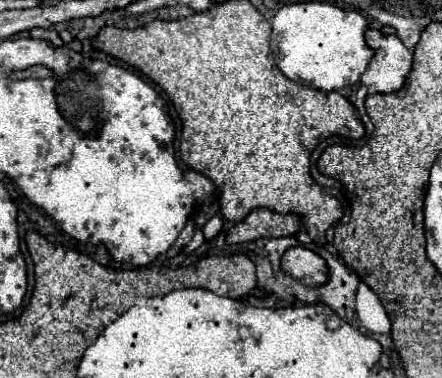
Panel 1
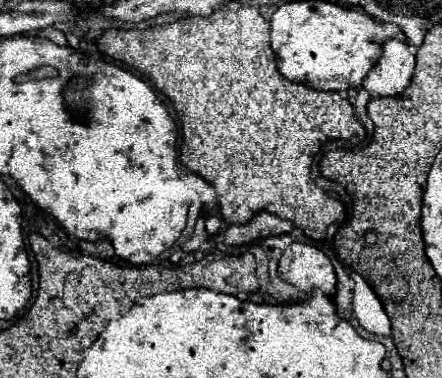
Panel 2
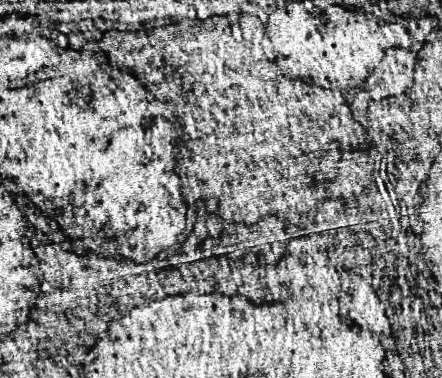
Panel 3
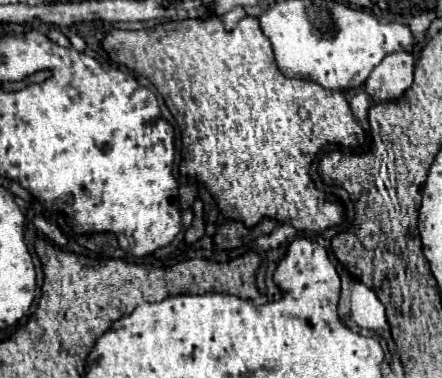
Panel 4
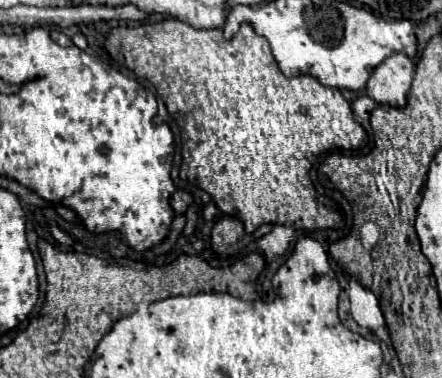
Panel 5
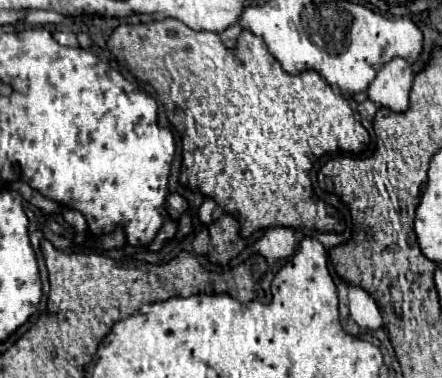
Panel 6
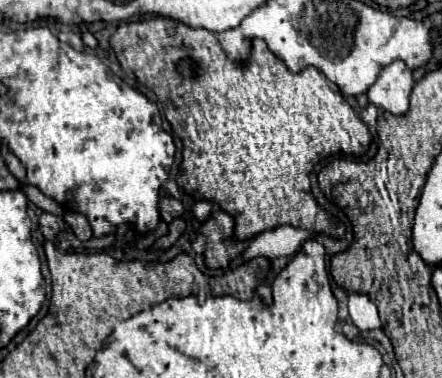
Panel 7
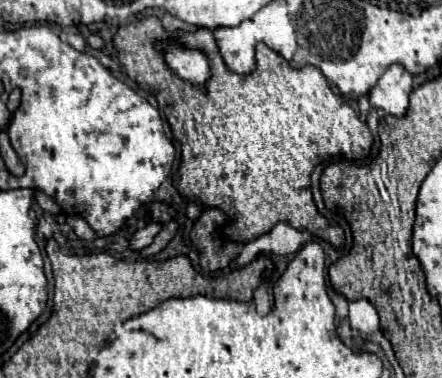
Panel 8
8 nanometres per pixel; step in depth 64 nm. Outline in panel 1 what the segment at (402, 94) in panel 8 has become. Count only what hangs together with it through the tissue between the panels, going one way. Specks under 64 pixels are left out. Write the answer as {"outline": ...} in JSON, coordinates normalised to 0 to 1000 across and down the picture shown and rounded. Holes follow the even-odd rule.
{"outline":[[[855,74],[828,85],[828,111],[846,127],[846,148],[814,217],[842,243],[891,243],[910,233],[919,196],[932,180],[932,138],[900,95],[864,90]]]}

